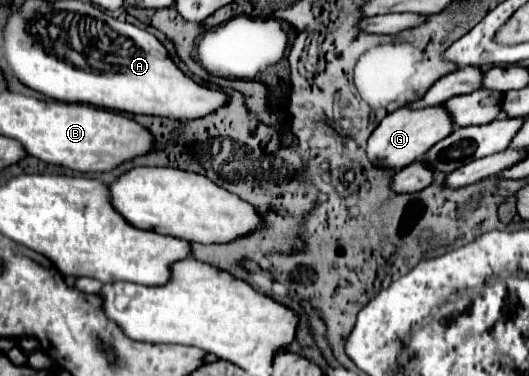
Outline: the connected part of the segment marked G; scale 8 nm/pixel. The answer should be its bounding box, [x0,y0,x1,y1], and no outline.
[367,107,453,169]

